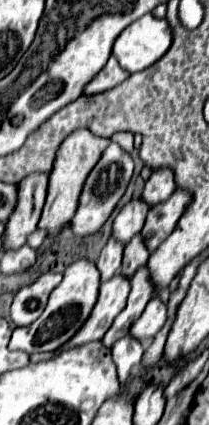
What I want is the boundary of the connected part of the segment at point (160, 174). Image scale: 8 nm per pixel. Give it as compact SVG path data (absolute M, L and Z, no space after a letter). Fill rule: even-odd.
M155 169L151 177L145 181L143 199L149 205L155 205L169 199L173 191L175 191L175 175L171 173L171 169Z

